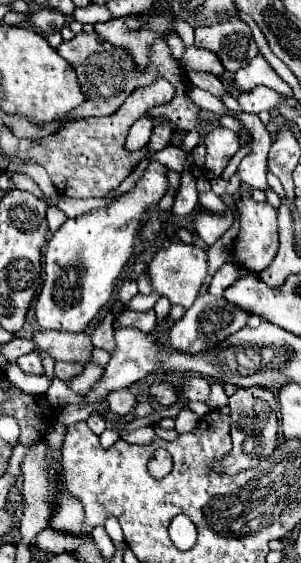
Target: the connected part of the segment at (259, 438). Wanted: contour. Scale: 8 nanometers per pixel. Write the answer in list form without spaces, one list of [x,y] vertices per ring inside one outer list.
[[[237,388],[237,392],[229,398],[231,408],[231,434],[233,434],[233,450],[223,462],[215,462],[215,470],[223,474],[237,474],[247,468],[255,468],[263,458],[269,458],[277,448],[277,398],[267,388]]]

